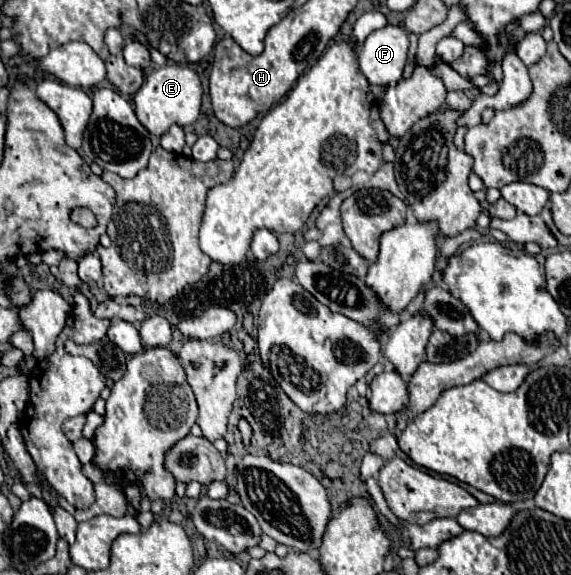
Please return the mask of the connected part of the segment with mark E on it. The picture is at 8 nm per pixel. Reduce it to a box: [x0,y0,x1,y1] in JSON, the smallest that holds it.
[133,62,203,138]

